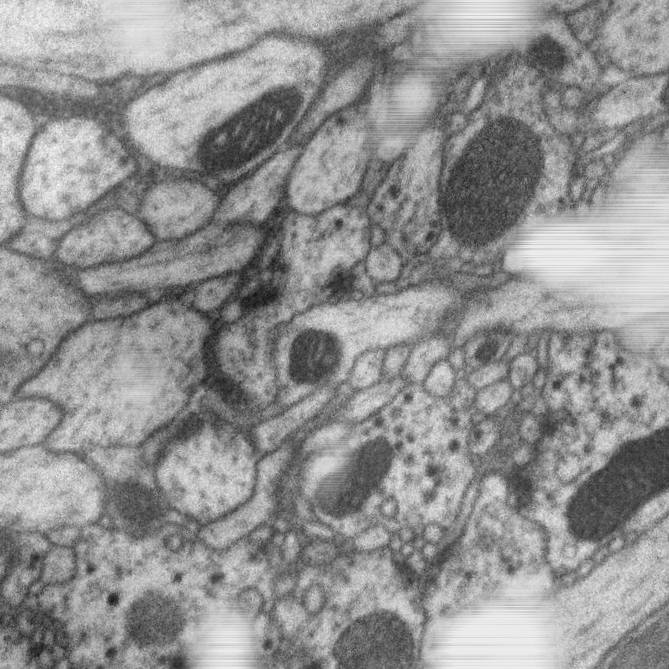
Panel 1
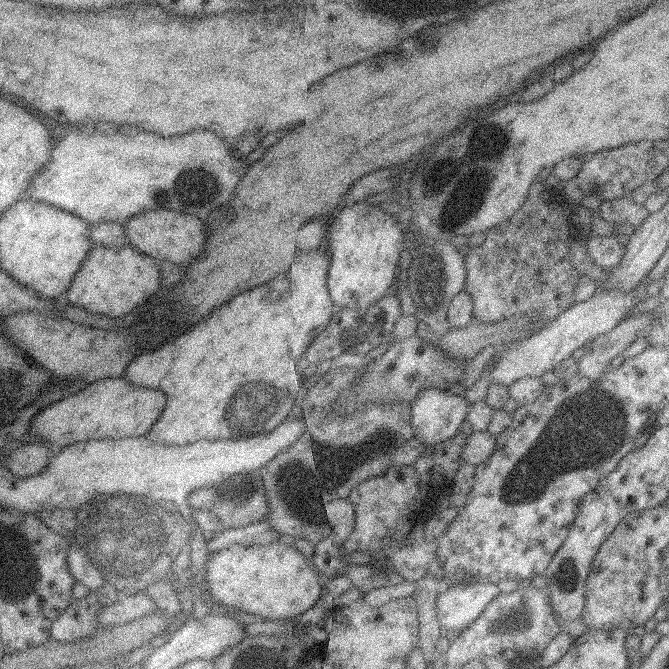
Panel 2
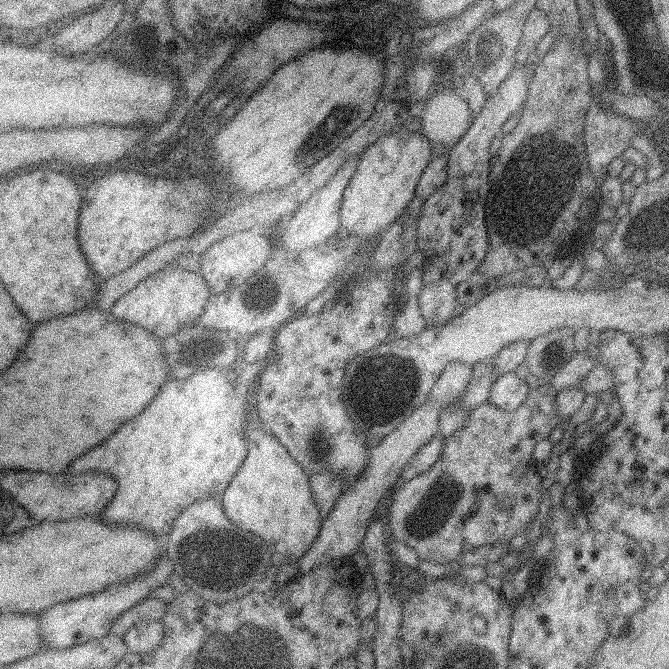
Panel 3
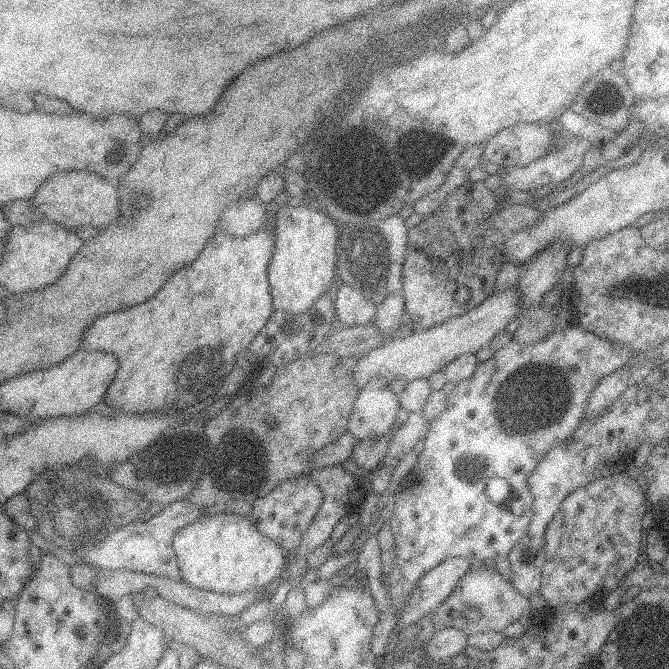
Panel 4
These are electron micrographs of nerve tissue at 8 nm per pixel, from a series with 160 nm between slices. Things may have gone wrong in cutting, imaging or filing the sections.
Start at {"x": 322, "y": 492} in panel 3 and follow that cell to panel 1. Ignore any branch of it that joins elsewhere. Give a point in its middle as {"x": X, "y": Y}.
{"x": 267, "y": 436}

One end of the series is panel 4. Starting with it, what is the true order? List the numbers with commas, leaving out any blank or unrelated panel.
4, 2, 1, 3

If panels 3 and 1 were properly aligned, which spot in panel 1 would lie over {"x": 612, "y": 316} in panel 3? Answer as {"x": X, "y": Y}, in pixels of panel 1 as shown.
{"x": 556, "y": 307}

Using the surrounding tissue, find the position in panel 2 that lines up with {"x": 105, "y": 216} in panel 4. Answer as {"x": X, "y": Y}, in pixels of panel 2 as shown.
{"x": 174, "y": 242}

